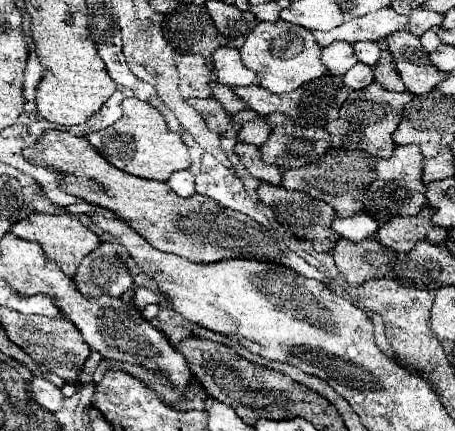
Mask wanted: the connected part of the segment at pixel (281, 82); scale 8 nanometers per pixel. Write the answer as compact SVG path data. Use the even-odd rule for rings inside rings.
M285 20L259 22L245 40L239 54L243 64L257 74L259 86L275 94L291 92L301 84L325 74L325 66L321 64L321 48L315 42L311 30L297 24L289 24Z

